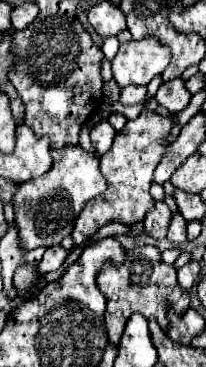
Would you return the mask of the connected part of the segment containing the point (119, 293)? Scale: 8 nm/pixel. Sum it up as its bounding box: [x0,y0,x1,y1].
[96,246,190,346]

